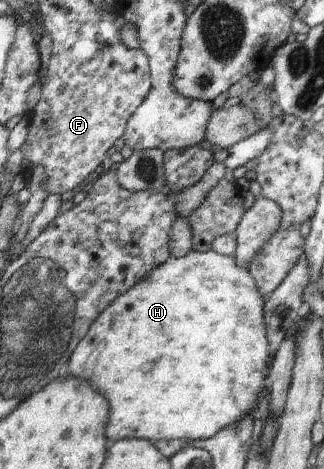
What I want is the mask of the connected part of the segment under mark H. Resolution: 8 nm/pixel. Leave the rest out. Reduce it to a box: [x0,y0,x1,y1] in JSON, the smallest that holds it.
[68,251,270,444]

